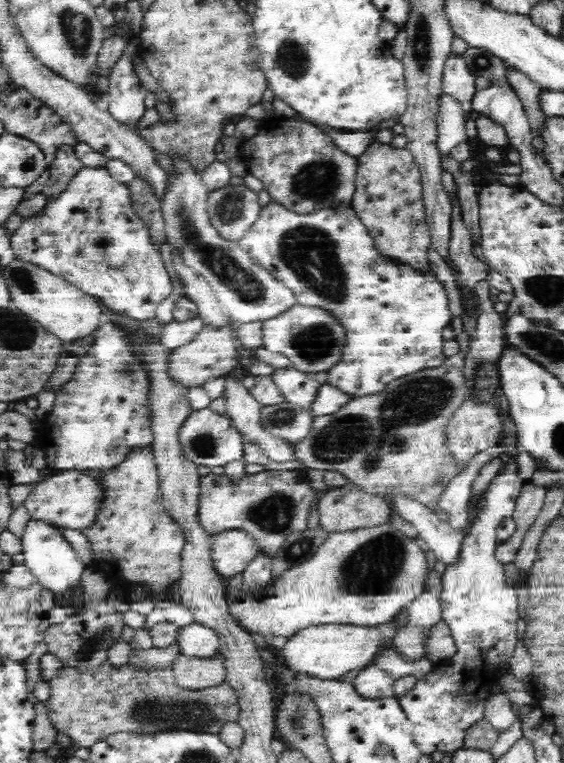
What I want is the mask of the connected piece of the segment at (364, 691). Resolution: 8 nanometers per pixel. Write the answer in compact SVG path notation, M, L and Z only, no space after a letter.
M374 664L365 666L351 680L357 694L370 699L390 698L394 695L394 682L395 680L386 671Z

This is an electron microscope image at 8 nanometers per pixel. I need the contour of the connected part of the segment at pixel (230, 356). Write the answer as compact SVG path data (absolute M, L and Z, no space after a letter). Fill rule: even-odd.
M230 323L226 324L224 328L218 328L218 330L203 326L192 342L170 352L166 363L168 376L175 385L187 389L203 387L208 380L225 376L235 368L238 364L238 349L239 345L232 336L232 325Z

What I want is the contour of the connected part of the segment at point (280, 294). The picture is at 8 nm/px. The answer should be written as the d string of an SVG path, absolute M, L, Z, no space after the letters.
M174 161L176 174L170 174L172 188L161 206L166 240L182 253L187 267L204 275L232 323L264 322L290 310L297 302L294 293L264 267L256 264L238 242L221 237L207 214L208 189L185 162Z

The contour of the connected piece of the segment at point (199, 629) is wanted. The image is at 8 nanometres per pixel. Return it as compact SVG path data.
M192 622L178 632L180 654L198 658L214 656L219 650L219 638L216 631L199 622Z

